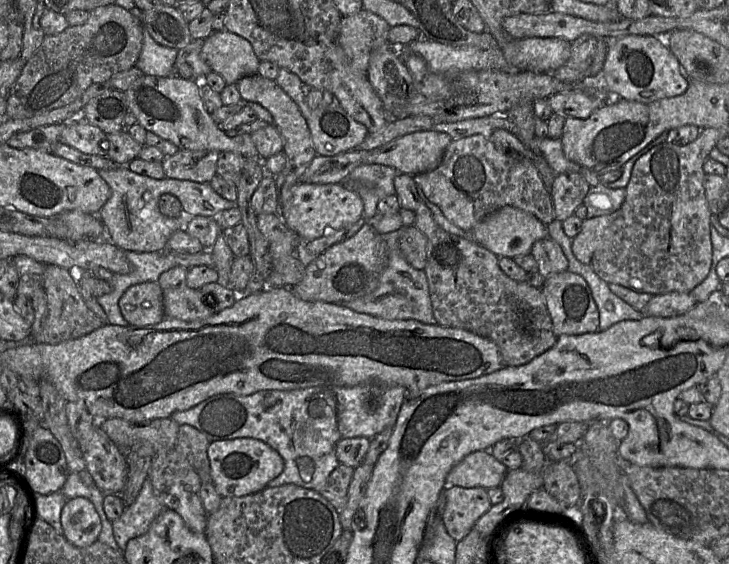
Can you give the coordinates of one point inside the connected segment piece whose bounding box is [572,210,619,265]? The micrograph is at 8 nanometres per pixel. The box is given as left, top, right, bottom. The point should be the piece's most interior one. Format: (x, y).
(584, 244)

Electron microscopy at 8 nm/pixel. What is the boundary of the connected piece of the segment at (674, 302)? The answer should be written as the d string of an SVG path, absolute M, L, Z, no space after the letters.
M669 292L654 295L648 302L645 315L653 317L674 317L683 315L696 304L692 293Z

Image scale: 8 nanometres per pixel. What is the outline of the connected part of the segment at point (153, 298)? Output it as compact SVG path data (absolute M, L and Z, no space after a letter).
M144 282L129 287L119 300L122 316L129 325L152 326L165 317L163 289L158 282Z

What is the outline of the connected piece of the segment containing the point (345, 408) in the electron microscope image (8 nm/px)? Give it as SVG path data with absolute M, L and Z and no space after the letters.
M363 384L353 387L321 386L295 390L264 390L247 396L231 393L214 395L196 406L173 413L170 417L179 425L189 425L212 441L235 438L260 440L276 450L284 461L284 469L271 480L267 487L294 484L314 490L326 481L340 465L336 454L336 444L347 438L366 437L372 439L387 428L392 428L407 397L402 386L384 387L378 384Z

